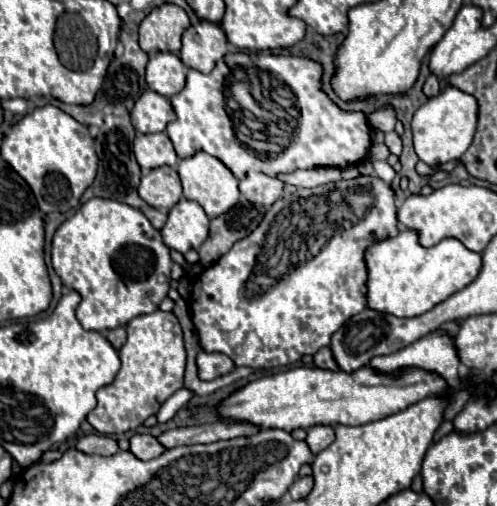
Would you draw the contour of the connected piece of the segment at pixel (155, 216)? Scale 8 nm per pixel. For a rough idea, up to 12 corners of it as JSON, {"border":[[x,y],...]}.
{"border":[[154,207],[146,209],[148,217],[156,229],[162,229],[166,215]]}

